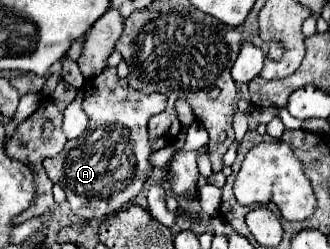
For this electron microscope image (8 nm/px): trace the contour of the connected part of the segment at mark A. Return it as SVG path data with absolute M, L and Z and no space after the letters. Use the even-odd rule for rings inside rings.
M105 68L99 76L85 80L81 108L89 116L89 126L79 138L69 140L61 154L43 162L49 180L65 190L71 210L85 220L101 218L127 206L141 192L153 170L149 164L147 122L165 110L165 96L147 96L127 86L119 88L117 80L115 68Z

